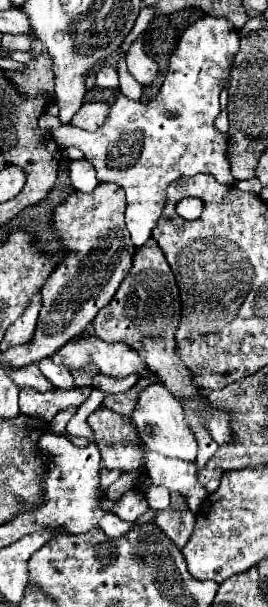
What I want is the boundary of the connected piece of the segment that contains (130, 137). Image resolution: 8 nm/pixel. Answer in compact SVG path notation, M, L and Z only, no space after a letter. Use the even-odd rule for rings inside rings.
M203 16L195 24L191 24L181 40L177 50L169 60L169 70L165 74L165 82L159 94L151 102L135 102L123 94L117 94L115 104L111 106L105 124L95 132L85 132L75 126L61 126L53 132L53 140L59 148L75 146L85 154L85 160L93 164L97 170L99 182L113 182L125 188L127 192L127 230L131 232L131 240L135 246L143 246L151 238L151 230L159 220L159 214L165 206L165 188L177 178L189 178L199 172L213 174L221 184L233 184L225 148L227 134L219 134L213 128L213 122L219 114L219 94L223 88L223 78L229 78L235 54L239 50L239 32L227 18Z

